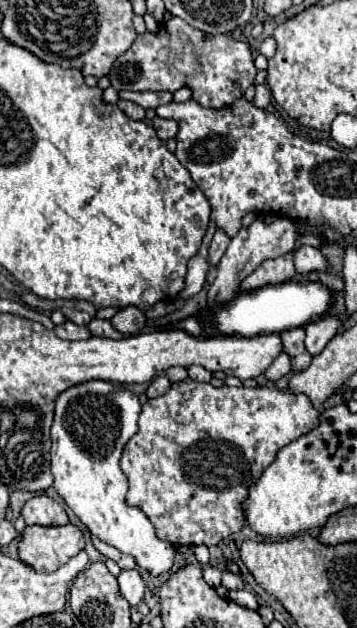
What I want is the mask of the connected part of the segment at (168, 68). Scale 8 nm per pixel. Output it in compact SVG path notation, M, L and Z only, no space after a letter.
M170 16L158 24L156 32L138 34L134 44L112 64L112 86L130 92L176 92L190 88L192 98L206 108L226 108L242 98L246 88L254 84L256 66L250 46L228 34L206 34L184 20Z

